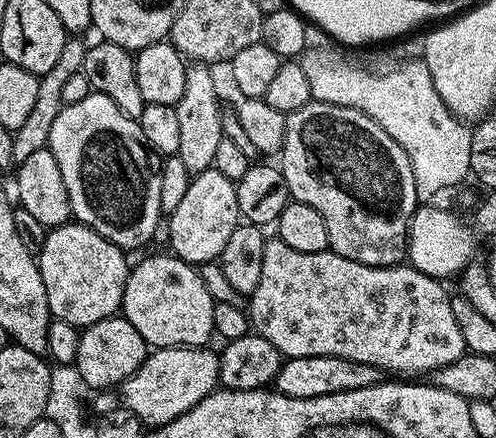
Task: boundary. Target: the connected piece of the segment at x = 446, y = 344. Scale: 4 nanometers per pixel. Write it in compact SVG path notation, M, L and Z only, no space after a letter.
M268 238L261 254L261 278L249 297L249 319L254 335L273 342L284 358L336 356L373 366L383 374L396 372L399 378L423 378L457 362L467 352L465 338L461 338L461 329L453 319L452 293L443 287L407 262L369 266L330 250L305 254L277 238Z

